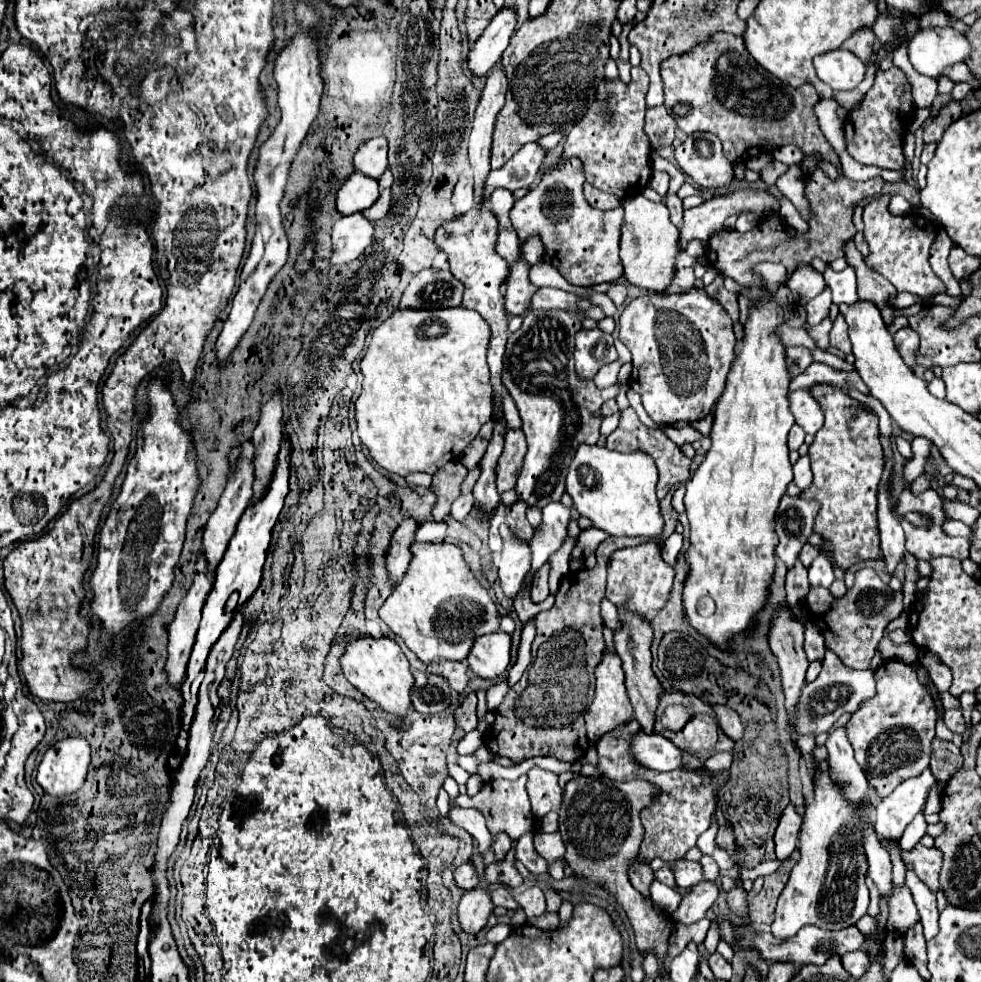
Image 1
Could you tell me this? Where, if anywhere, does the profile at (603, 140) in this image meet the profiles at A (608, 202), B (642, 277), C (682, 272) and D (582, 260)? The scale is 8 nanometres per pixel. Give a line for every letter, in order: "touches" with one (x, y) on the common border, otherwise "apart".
A: touches (603, 190)
B: touches (632, 197)
C: apart
D: touches (580, 160)

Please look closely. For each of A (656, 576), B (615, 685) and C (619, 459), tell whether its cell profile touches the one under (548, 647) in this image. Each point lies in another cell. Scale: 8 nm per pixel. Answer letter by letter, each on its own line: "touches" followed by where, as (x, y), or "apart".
A: touches (608, 559)
B: touches (592, 697)
C: touches (631, 536)

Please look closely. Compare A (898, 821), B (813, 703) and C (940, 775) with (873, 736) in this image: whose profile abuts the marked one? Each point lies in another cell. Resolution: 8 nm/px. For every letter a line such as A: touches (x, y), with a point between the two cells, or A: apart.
A: touches (903, 782)
B: touches (869, 698)
C: touches (931, 752)

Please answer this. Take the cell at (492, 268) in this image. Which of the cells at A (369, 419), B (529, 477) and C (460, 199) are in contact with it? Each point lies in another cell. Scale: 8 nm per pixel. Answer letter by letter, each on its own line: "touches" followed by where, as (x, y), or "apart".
A: touches (488, 328)
B: touches (502, 363)
C: touches (466, 211)

